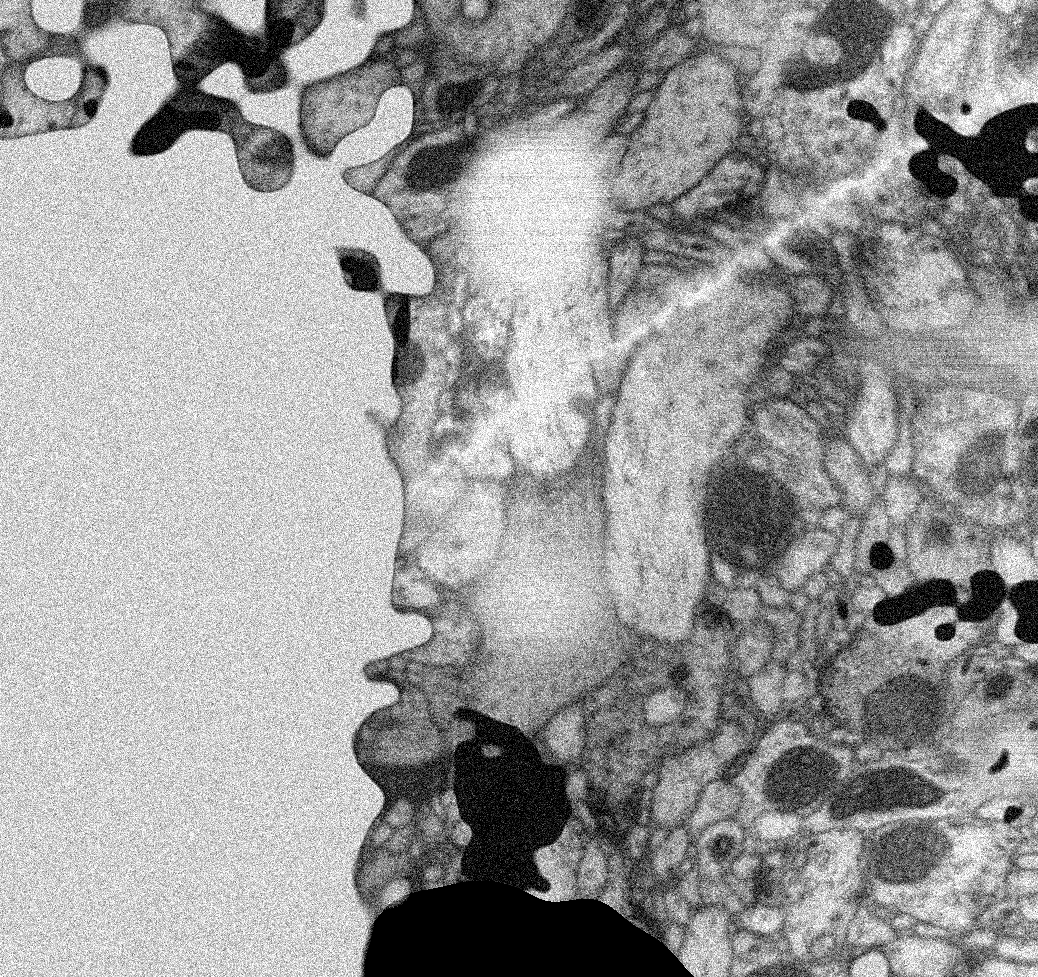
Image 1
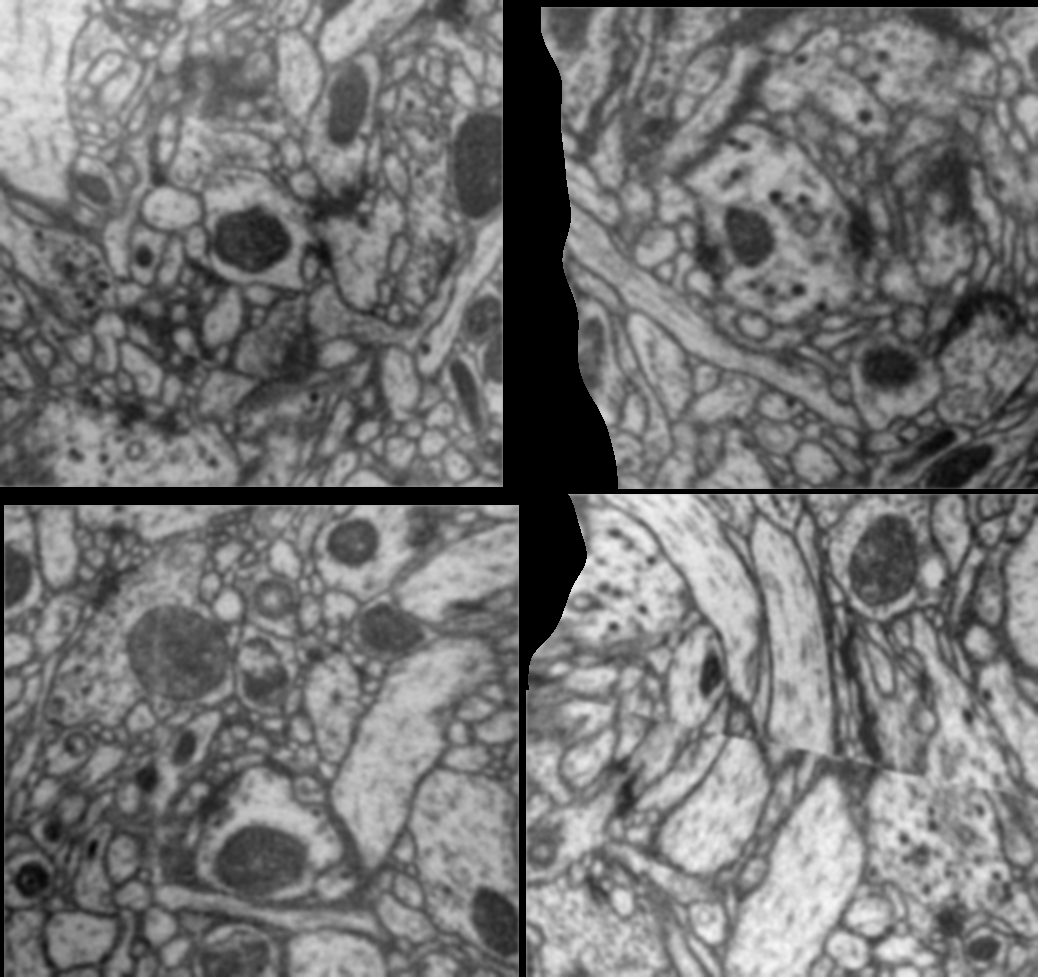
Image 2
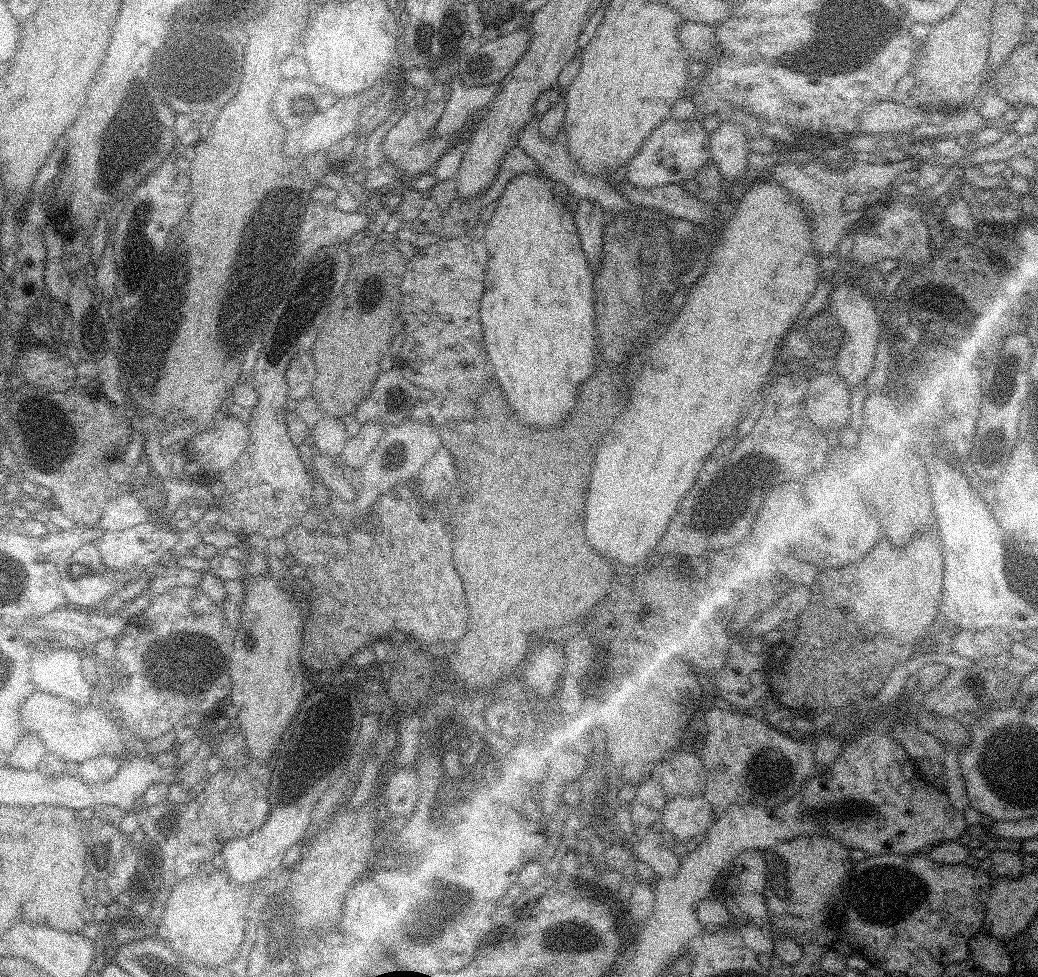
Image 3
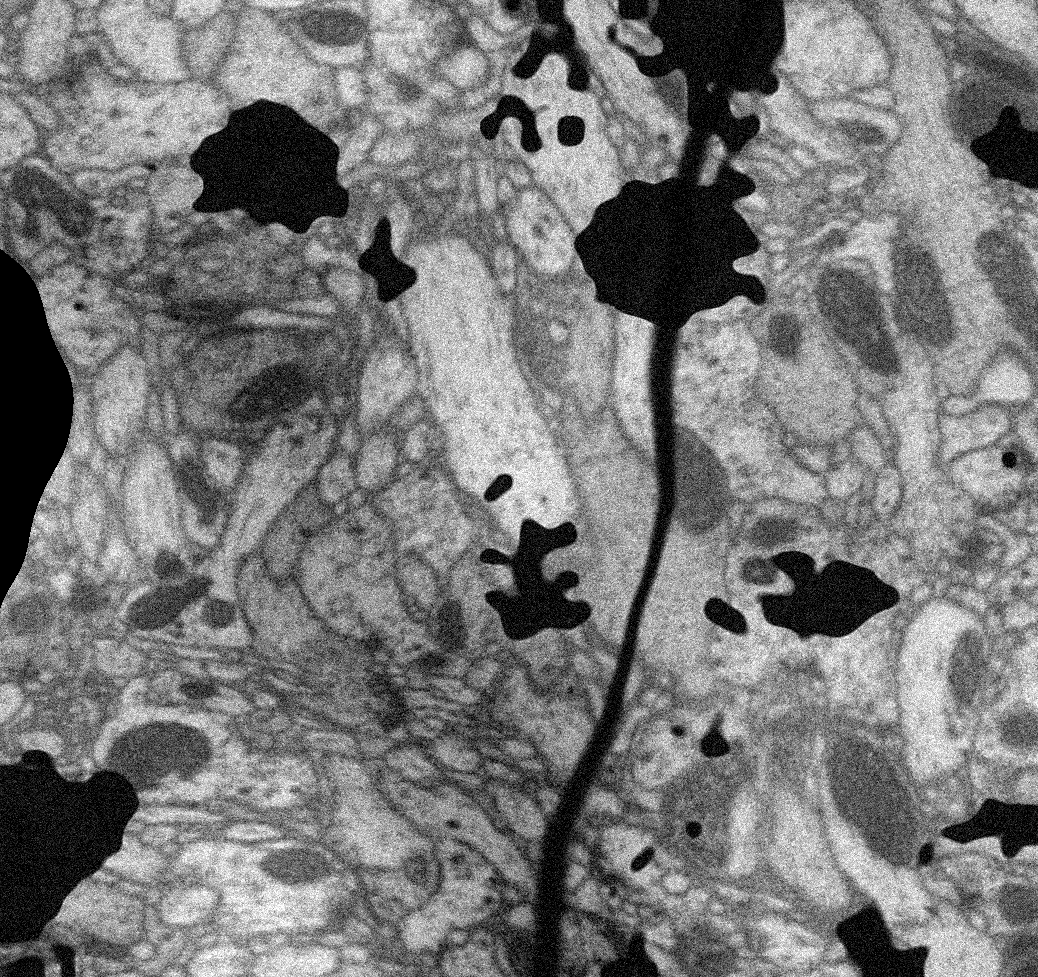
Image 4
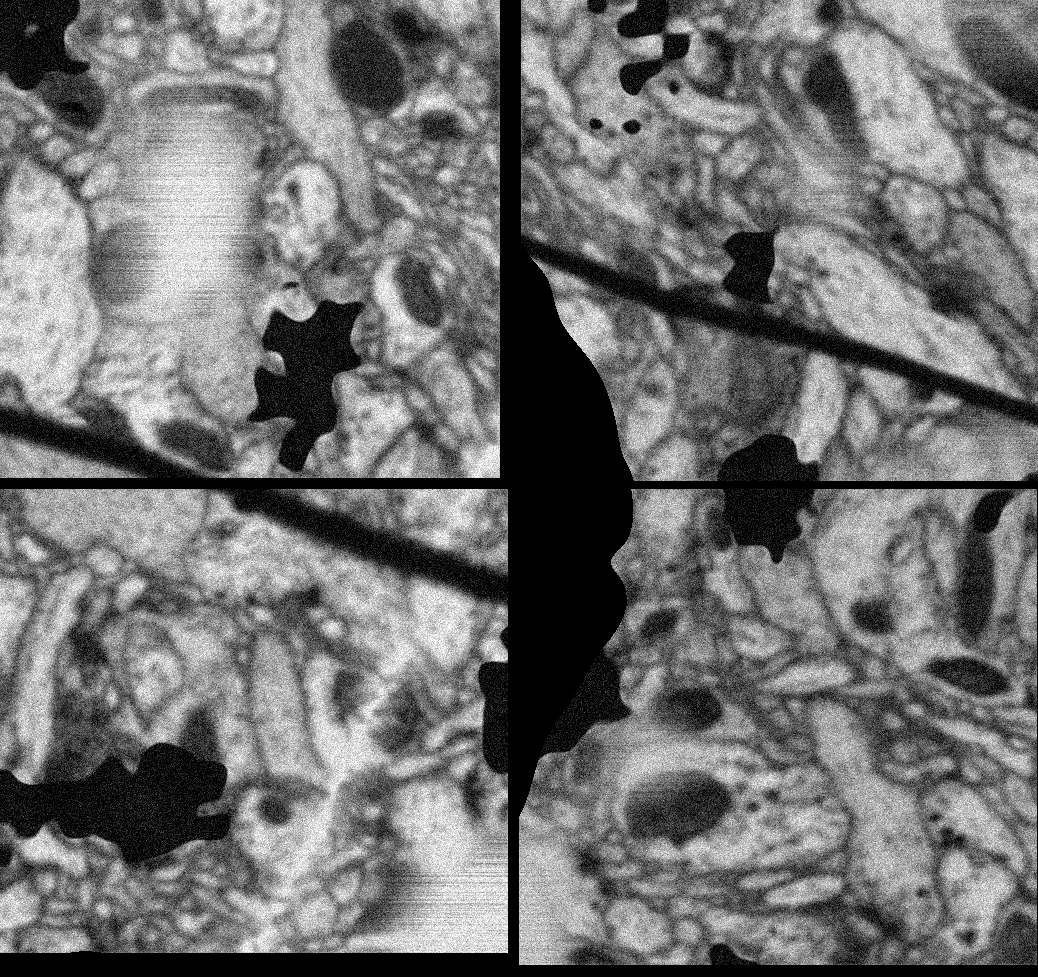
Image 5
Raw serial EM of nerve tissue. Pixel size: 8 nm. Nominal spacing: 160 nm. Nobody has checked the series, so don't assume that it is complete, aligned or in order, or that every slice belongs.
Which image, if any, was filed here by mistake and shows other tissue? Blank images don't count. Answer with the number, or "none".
2

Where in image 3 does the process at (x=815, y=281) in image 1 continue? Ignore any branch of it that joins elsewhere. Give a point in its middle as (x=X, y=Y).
(x=816, y=189)

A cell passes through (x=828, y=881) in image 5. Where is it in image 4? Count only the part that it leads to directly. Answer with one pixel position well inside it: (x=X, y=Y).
(x=248, y=831)

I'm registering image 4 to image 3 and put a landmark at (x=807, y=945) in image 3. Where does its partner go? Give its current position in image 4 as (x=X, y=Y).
(x=404, y=929)

